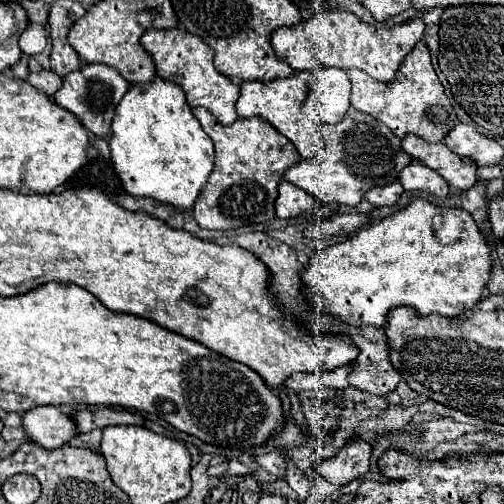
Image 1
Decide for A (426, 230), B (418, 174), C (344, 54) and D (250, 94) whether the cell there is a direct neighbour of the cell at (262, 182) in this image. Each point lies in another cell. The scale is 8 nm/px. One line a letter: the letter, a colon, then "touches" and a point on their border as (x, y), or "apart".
A: apart
B: apart
C: apart
D: touches (275, 129)

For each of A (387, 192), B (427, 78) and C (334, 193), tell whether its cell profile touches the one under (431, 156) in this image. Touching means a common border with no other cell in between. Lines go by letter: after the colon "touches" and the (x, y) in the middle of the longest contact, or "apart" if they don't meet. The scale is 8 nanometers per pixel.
A: apart
B: touches (422, 138)
C: touches (405, 150)

